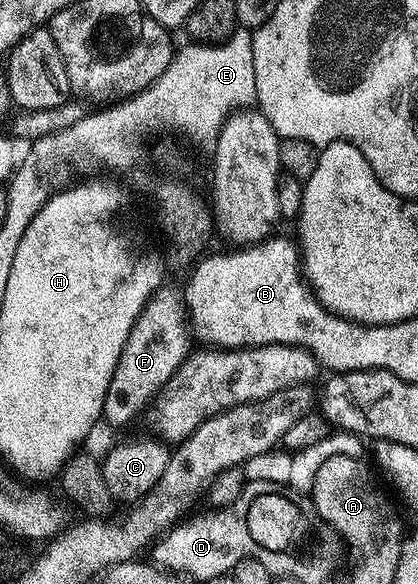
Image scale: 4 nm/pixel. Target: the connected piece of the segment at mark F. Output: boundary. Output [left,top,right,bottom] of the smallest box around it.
[103,288,189,426]

